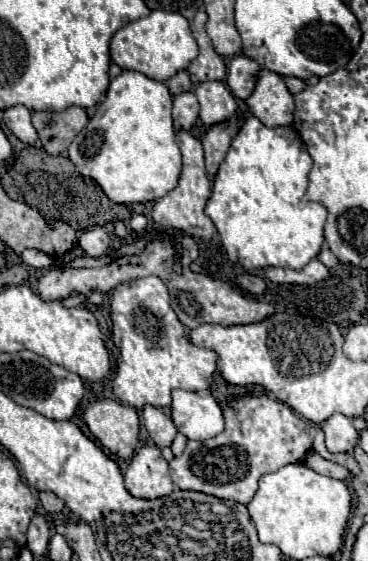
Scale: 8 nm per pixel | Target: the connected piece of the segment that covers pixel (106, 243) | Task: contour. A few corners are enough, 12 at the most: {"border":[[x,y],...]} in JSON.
{"border":[[104,228],[86,230],[80,236],[82,250],[100,258],[110,250]]}

